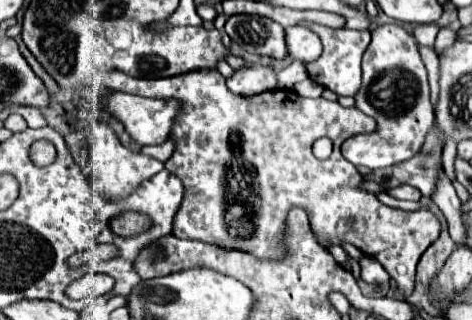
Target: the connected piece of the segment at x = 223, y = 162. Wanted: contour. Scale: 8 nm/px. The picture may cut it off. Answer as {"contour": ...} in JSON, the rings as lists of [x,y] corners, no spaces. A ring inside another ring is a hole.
{"contour":[[[197,70],[157,80],[133,78],[123,72],[109,72],[103,84],[119,92],[129,92],[145,98],[161,96],[179,102],[179,112],[169,134],[169,140],[175,144],[175,150],[173,156],[165,162],[165,170],[175,174],[185,188],[183,202],[173,218],[173,236],[249,252],[257,258],[281,258],[285,216],[293,206],[299,206],[307,212],[313,232],[321,246],[325,246],[325,240],[331,240],[331,244],[335,246],[341,240],[351,242],[363,254],[381,262],[381,266],[397,282],[397,288],[403,296],[409,296],[413,292],[415,266],[421,254],[439,238],[441,224],[433,212],[407,212],[399,208],[389,208],[381,204],[375,194],[369,194],[359,188],[363,176],[351,162],[347,162],[341,156],[339,148],[349,136],[373,132],[373,118],[365,116],[357,108],[343,108],[339,102],[329,102],[325,98],[301,98],[299,94],[289,90],[263,92],[251,98],[237,96],[225,86],[225,78],[217,70]],[[323,136],[331,138],[333,154],[327,160],[317,160],[311,152],[311,146],[317,138]]]}

